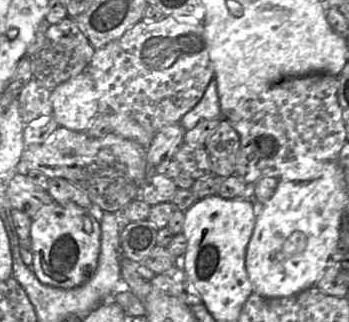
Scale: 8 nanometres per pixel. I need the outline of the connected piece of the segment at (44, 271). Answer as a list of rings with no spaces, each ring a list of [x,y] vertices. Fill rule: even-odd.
[[[52,201],[31,218],[31,269],[41,283],[63,289],[82,285],[94,274],[100,253],[100,224],[89,212],[74,202]]]

